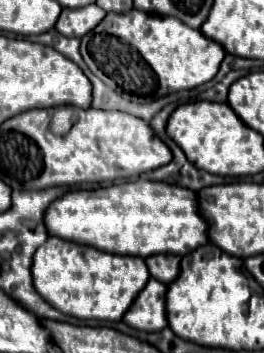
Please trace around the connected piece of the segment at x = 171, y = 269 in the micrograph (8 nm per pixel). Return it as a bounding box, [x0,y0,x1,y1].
[145,254,181,284]

